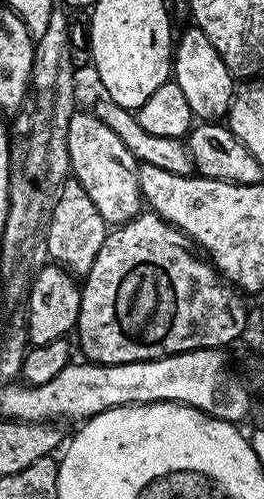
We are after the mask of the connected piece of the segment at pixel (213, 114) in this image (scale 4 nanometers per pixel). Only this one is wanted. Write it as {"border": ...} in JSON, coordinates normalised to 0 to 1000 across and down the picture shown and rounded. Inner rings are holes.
{"border":[[[735,50],[712,54],[712,62],[682,78],[674,72],[655,94],[655,162],[670,170],[686,170],[686,186],[701,186],[701,196],[716,202],[716,218],[742,240],[841,240],[875,220],[875,202],[898,180],[898,160],[852,130],[852,122],[837,122],[837,106],[822,106],[822,98],[807,98],[807,82],[792,82],[792,74],[777,74],[761,56]]]}

